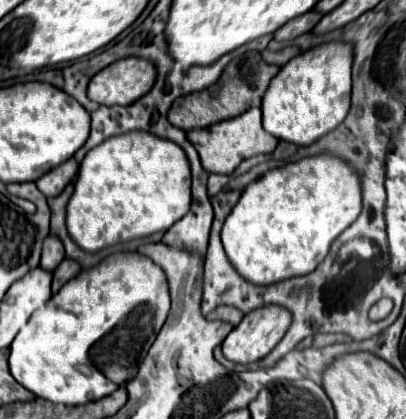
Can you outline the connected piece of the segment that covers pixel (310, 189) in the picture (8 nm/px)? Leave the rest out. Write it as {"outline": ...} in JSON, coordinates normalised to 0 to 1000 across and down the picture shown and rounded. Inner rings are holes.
{"outline":[[[786,368],[663,406],[618,434],[559,516],[544,573],[589,659],[628,683],[667,683],[771,649],[810,606],[820,573],[889,506],[879,415],[825,372]]]}

